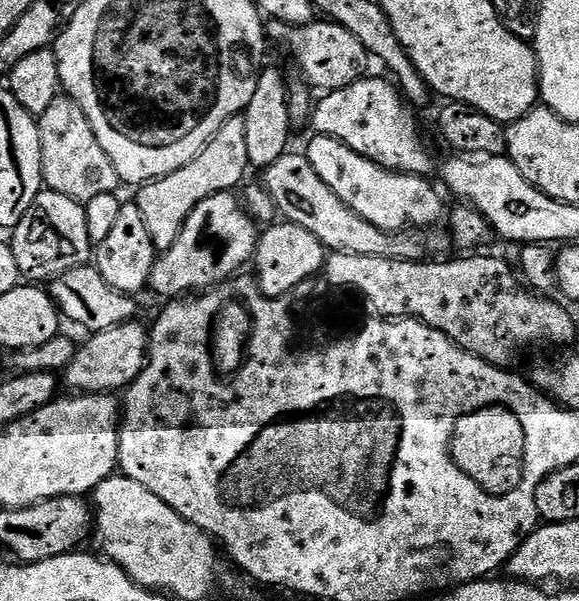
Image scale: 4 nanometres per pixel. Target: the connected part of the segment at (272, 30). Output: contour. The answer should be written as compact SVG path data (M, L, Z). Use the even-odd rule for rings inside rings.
M327 18L317 19L311 24L293 26L284 24L280 20L272 20L266 28L267 35L272 36L280 44L285 44L292 51L298 67L304 71L304 76L316 88L321 88L321 93L330 93L342 90L359 80L367 77L368 58L370 51L342 25L333 23Z

